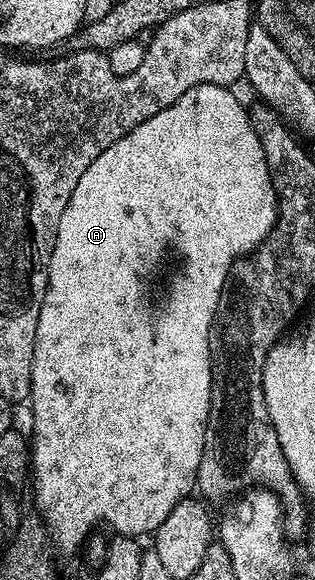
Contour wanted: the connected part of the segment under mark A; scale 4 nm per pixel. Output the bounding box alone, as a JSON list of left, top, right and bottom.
[30,83,278,553]

